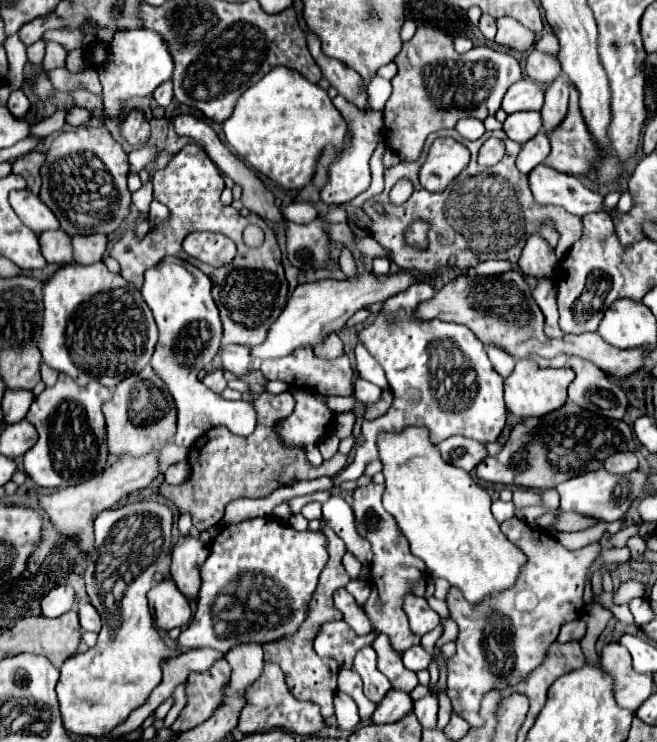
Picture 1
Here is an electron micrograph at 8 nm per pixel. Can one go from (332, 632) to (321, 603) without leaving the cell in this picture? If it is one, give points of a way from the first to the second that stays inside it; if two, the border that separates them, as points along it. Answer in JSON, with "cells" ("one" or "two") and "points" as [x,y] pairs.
{"cells":"two","points":[[341,669],[338,662],[334,659],[319,657],[315,653],[314,640],[316,634],[320,632],[320,628],[325,623],[343,620]]}

